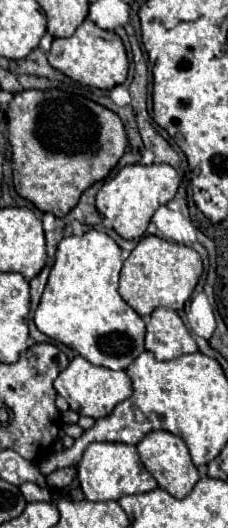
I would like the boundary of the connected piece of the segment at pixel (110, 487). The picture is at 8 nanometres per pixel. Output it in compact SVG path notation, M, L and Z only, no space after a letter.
M92 442L78 464L78 482L84 492L84 498L90 502L118 500L124 494L140 494L158 488L158 482L142 466L136 446L118 442Z

